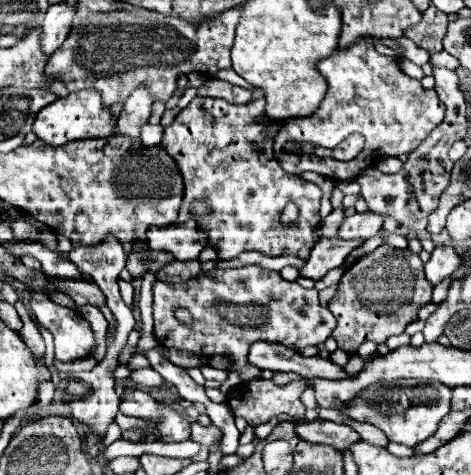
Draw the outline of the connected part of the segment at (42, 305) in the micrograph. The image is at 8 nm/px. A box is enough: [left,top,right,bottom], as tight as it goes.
[30,292,96,360]

